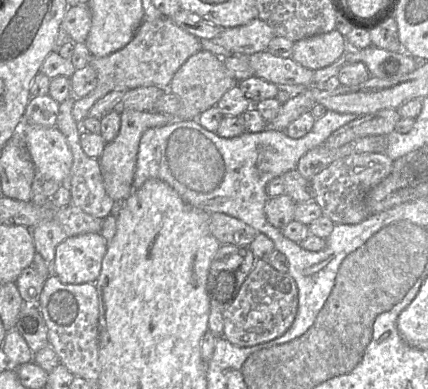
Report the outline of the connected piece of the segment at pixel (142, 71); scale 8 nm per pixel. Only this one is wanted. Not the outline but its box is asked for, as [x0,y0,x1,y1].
[72,18,202,122]

